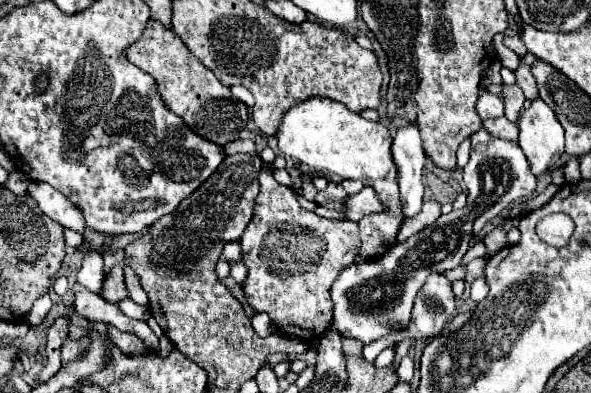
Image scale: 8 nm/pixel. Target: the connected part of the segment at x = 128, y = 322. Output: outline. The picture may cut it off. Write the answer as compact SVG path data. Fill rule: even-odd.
M78 282L73 287L76 302L75 309L79 315L83 315L89 321L105 321L111 323L113 327L117 327L119 331L125 333L135 333L151 351L157 351L159 347L159 339L153 335L153 331L149 329L149 325L145 321L137 321L137 319L129 319L127 315L121 313L121 309L117 305L109 305L98 294L94 294Z

